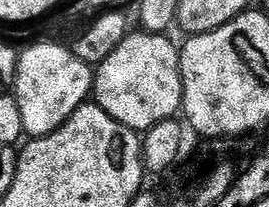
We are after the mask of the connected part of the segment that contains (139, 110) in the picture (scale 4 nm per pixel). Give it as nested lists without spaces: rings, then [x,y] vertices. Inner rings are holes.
[[[130,32],[95,68],[92,101],[107,116],[128,130],[144,132],[168,118],[177,118],[183,106],[181,56],[178,47],[165,34]]]

